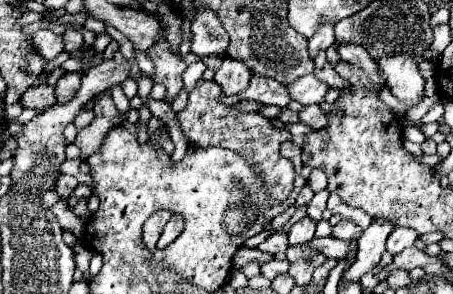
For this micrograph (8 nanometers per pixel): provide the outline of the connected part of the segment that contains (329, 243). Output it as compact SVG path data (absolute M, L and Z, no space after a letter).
M325 237L325 239L313 239L309 241L309 245L321 253L325 253L327 257L333 259L345 259L351 251L351 243L343 241L343 239L335 239L335 237Z

